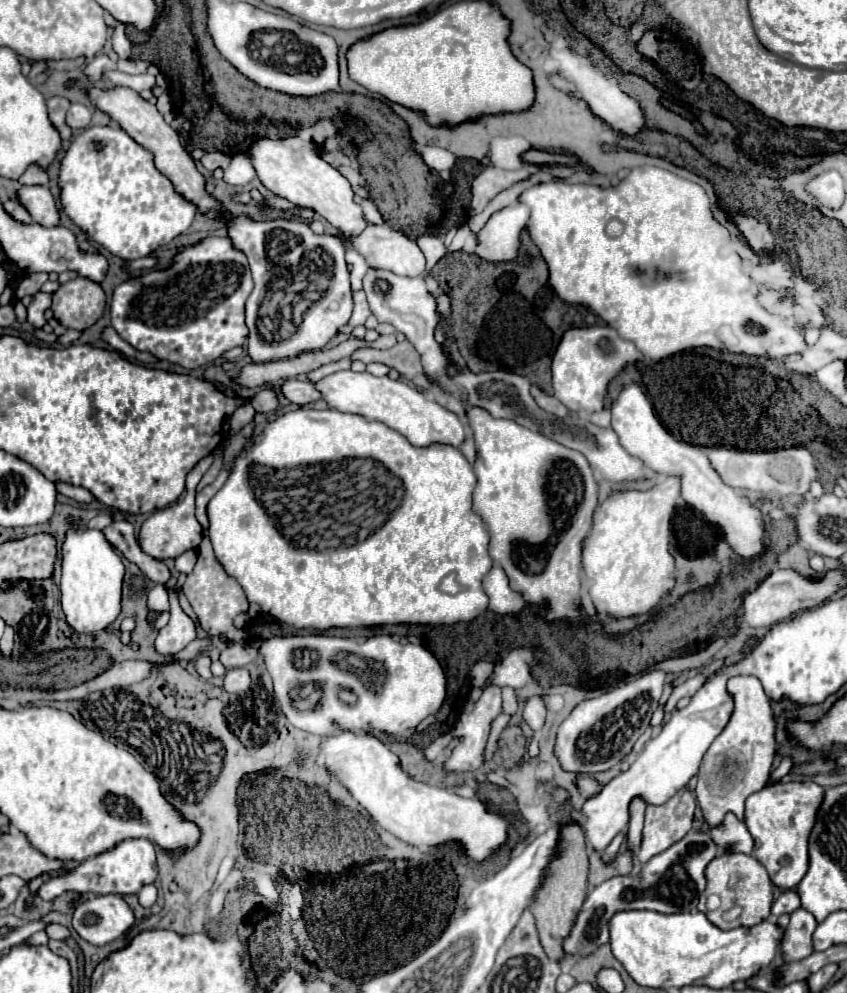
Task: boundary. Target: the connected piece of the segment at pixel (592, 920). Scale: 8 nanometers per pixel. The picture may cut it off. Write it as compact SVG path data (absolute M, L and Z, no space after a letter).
M688 832L682 840L672 844L662 854L656 854L650 862L642 864L638 872L630 876L614 876L604 884L596 886L574 924L564 950L572 956L588 956L598 946L606 944L610 938L610 918L618 912L628 910L654 910L662 914L674 912L692 912L696 910L698 898L706 888L706 866L720 854L730 854L732 848L720 848L708 832Z

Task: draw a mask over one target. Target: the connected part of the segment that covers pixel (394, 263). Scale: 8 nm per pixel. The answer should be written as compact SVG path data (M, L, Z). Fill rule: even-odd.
M368 224L368 228L358 238L346 238L346 240L342 238L342 242L344 246L356 248L366 258L368 266L372 268L390 270L398 276L424 276L426 274L426 256L420 252L420 246L412 238L394 230L392 226Z

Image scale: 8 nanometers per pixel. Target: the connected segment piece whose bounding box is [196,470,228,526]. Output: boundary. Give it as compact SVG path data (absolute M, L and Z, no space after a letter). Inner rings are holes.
M224 470L224 472L220 472L220 474L218 474L218 478L216 478L210 486L206 486L204 490L200 490L200 492L196 494L196 518L198 518L198 522L200 522L202 526L208 526L206 506L208 506L208 502L212 500L212 496L222 488L222 484L226 482L226 476L228 476L228 472L226 472L226 470Z

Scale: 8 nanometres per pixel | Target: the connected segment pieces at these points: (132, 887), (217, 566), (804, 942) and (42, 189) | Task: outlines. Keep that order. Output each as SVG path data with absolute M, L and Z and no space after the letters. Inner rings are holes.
M134 838L134 840L124 840L114 848L80 862L76 868L70 868L60 875L52 875L50 880L40 886L38 896L42 900L54 900L65 891L81 894L138 894L140 888L146 884L152 884L156 876L158 876L156 850L152 842L144 838Z
M204 538L202 546L198 546L198 562L196 562L194 570L188 574L182 588L184 588L184 594L186 594L192 610L196 612L196 616L200 620L200 626L210 636L226 636L226 640L230 640L230 642L244 642L246 640L246 632L242 628L234 626L234 616L238 612L248 610L246 594L244 594L242 586L232 576L228 576L224 566L216 560L216 554L214 554L208 538Z
M798 908L790 914L790 924L784 930L784 938L782 938L782 946L780 946L782 962L786 962L786 964L798 962L814 952L812 934L814 934L816 926L818 926L816 918L804 908Z
M22 186L18 190L18 198L30 210L34 222L42 226L58 226L60 224L60 210L54 204L54 196L46 186Z

